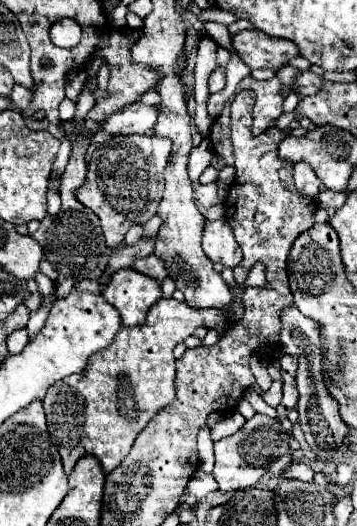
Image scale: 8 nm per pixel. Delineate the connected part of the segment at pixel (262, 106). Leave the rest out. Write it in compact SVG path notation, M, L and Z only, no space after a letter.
M285 66L271 80L255 80L253 76L241 80L239 90L251 90L255 94L253 136L259 136L277 124L277 118L283 114L283 90L293 90L295 76L297 68Z

